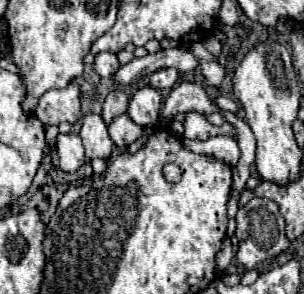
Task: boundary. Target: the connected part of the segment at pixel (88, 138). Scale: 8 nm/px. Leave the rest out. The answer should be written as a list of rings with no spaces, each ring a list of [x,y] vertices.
[[[89,113],[81,119],[81,131],[79,131],[83,145],[85,145],[85,157],[87,159],[107,159],[113,151],[113,141],[109,139],[107,125],[97,113]]]

